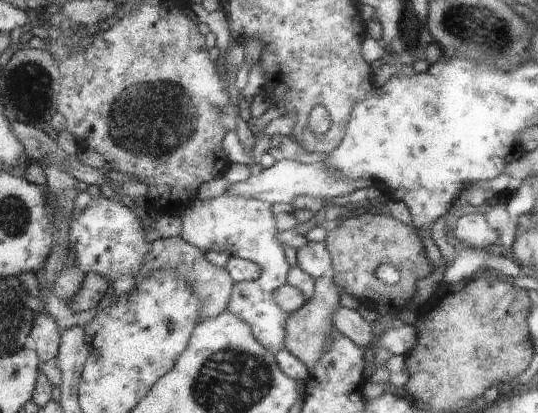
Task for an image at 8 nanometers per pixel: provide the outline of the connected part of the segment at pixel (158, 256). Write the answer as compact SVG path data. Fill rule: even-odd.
M181 236L172 238L158 238L154 240L149 248L149 255L145 257L145 263L141 265L146 275L153 271L177 271L193 289L193 293L199 297L201 301L201 311L199 311L199 319L197 323L203 323L205 319L215 319L220 313L227 309L232 287L233 279L229 277L229 273L225 268L211 264L205 254L199 251L197 247L189 245Z

